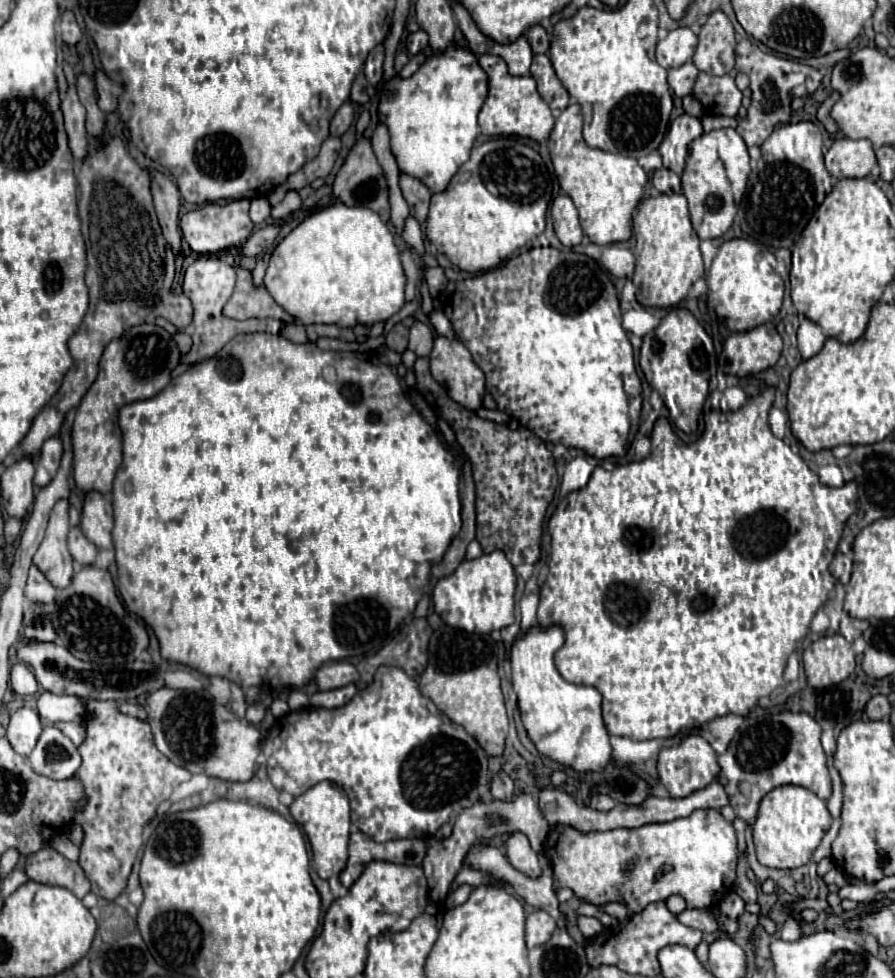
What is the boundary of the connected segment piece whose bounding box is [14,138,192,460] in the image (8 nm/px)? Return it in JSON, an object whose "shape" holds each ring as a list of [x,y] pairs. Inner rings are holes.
{"shape":[[[110,138],[102,148],[88,154],[76,168],[80,188],[80,214],[90,216],[86,232],[88,270],[86,284],[90,288],[90,308],[68,348],[74,358],[70,374],[66,374],[56,396],[34,418],[30,432],[20,442],[14,458],[36,458],[46,438],[58,436],[66,414],[78,408],[82,396],[98,374],[98,360],[104,346],[120,338],[126,328],[142,322],[154,322],[158,316],[170,320],[176,328],[192,322],[192,304],[188,298],[172,298],[172,280],[176,274],[176,256],[162,236],[150,194],[148,170],[140,168],[126,152],[120,138]]]}

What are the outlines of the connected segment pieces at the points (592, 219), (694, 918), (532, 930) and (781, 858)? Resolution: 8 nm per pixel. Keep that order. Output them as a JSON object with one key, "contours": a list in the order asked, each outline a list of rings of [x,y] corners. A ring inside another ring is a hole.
{"contours":[[[[572,102],[558,118],[550,132],[548,150],[560,188],[572,198],[580,212],[580,226],[594,244],[624,242],[632,236],[632,214],[638,206],[648,176],[632,156],[590,148],[582,138],[582,112]]],[[[686,908],[684,912],[676,914],[676,918],[678,918],[682,924],[686,924],[686,926],[690,926],[690,928],[698,928],[698,930],[702,930],[702,932],[714,932],[714,930],[718,930],[718,924],[716,924],[716,920],[710,916],[708,910],[690,910],[690,908]]],[[[536,910],[536,912],[528,914],[528,918],[526,918],[526,944],[528,944],[528,948],[546,944],[554,930],[556,930],[554,918],[550,914],[546,914],[544,910]]],[[[792,784],[774,788],[762,798],[758,818],[752,826],[758,862],[768,868],[804,866],[812,858],[816,846],[820,844],[830,824],[832,824],[832,818],[826,808],[826,802],[820,800],[814,792]]]]}

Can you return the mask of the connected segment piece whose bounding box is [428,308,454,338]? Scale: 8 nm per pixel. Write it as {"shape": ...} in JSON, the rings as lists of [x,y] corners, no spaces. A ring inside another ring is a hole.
{"shape":[[[434,308],[432,312],[430,312],[430,324],[434,326],[434,330],[436,330],[436,334],[440,334],[440,336],[448,336],[448,338],[452,338],[454,336],[454,332],[452,332],[452,326],[450,326],[450,320],[444,316],[444,312],[442,310],[438,310],[438,308]]]}

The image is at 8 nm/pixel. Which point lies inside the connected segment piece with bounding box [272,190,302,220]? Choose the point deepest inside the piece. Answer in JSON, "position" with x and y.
{"position":[292,202]}

